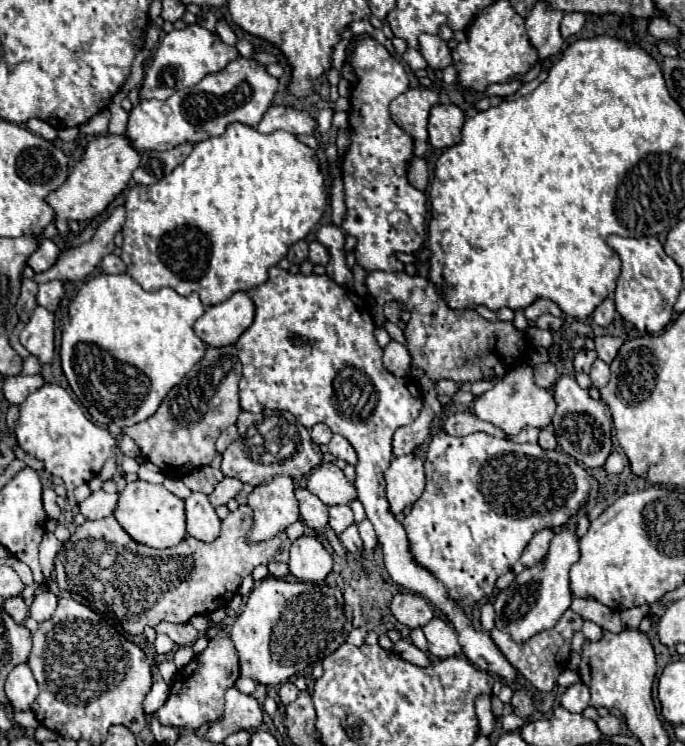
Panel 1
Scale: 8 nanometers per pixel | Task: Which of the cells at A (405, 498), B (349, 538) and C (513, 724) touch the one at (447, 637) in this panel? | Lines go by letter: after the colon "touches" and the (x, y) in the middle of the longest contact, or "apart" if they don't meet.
A: apart
B: apart
C: apart

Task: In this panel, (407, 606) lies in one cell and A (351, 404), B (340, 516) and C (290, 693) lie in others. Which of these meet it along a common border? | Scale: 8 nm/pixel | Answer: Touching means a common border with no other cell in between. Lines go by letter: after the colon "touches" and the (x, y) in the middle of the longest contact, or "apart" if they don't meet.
A: touches (419, 594)
B: apart
C: apart

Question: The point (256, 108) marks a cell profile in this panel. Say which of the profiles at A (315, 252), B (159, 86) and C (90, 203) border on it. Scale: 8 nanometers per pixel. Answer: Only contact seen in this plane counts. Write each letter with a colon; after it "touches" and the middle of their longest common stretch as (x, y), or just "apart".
A: apart
B: touches (192, 85)
C: touches (132, 143)

